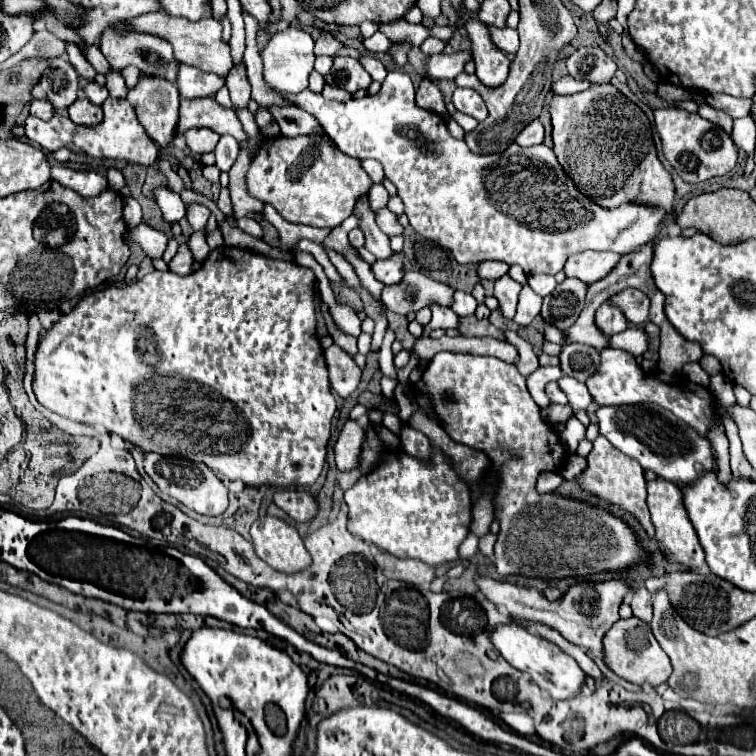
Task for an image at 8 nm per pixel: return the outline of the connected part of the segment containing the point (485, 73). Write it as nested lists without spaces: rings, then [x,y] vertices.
[[[468,15],[466,19],[466,31],[472,39],[472,57],[476,63],[476,77],[482,85],[494,89],[500,83],[506,81],[510,59],[492,45],[486,25],[476,19],[476,15]]]

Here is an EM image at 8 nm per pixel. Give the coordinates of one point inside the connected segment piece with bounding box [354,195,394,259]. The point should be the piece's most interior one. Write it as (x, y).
(376, 242)

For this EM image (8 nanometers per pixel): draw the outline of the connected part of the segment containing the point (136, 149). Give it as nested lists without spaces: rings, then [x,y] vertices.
[[[106,99],[104,107],[104,121],[94,125],[94,127],[82,127],[70,121],[70,117],[66,113],[56,113],[50,121],[42,121],[36,117],[28,117],[26,119],[26,137],[40,145],[46,151],[56,151],[56,149],[70,149],[72,153],[86,153],[90,157],[98,157],[98,159],[114,159],[114,161],[126,161],[130,165],[136,167],[150,167],[156,163],[158,159],[158,147],[154,145],[154,141],[150,137],[146,137],[144,127],[138,123],[136,113],[132,109],[132,105],[122,99]]]

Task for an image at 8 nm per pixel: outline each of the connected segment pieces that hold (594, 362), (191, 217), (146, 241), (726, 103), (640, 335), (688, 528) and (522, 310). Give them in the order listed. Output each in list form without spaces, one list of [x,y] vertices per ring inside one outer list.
[[[570,343],[570,345],[562,347],[560,367],[562,367],[564,375],[570,375],[584,383],[596,371],[596,367],[600,363],[598,359],[600,359],[600,355],[594,347]]]
[[[190,203],[186,207],[186,219],[192,227],[192,231],[206,231],[206,221],[210,217],[210,209],[206,209],[204,205],[198,203]]]
[[[140,223],[134,229],[130,229],[130,233],[132,233],[132,241],[138,243],[148,257],[152,257],[152,259],[162,257],[164,249],[168,245],[168,237],[164,233],[156,231],[156,229],[152,229],[152,227],[144,225],[144,223]]]
[[[708,95],[706,103],[710,103],[714,109],[726,111],[734,119],[750,115],[750,105],[752,105],[752,101],[748,101],[748,99],[736,99],[736,97],[728,97],[728,95]]]
[[[628,327],[626,331],[614,335],[608,339],[608,347],[622,349],[634,357],[640,357],[648,351],[648,335],[642,327]]]
[[[664,479],[648,481],[646,489],[648,489],[648,509],[652,515],[652,523],[656,527],[656,539],[658,539],[662,553],[666,555],[666,559],[684,563],[690,569],[702,567],[706,563],[704,561],[704,549],[702,549],[702,545],[696,537],[696,531],[688,519],[684,499],[682,499],[682,489],[676,483],[670,483]]]
[[[524,285],[522,293],[520,293],[520,301],[518,301],[514,321],[518,325],[528,325],[540,313],[540,305],[542,305],[542,297],[536,295],[528,285]]]

